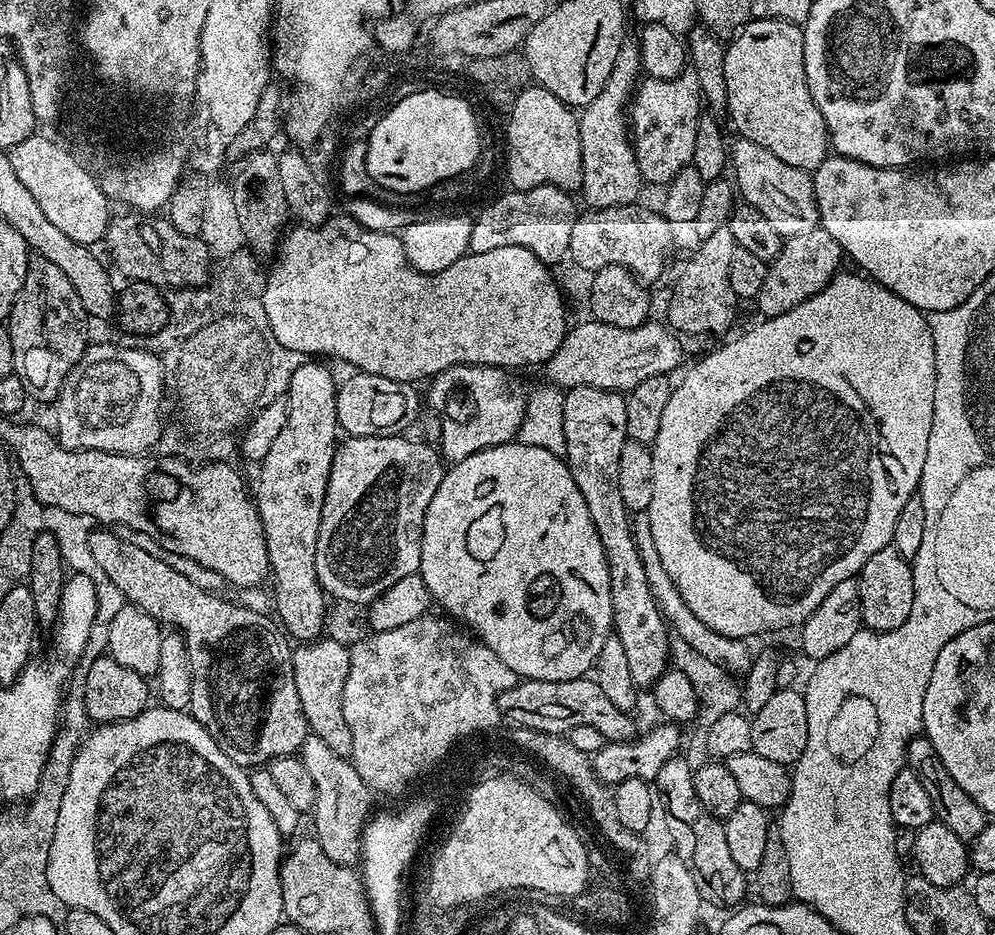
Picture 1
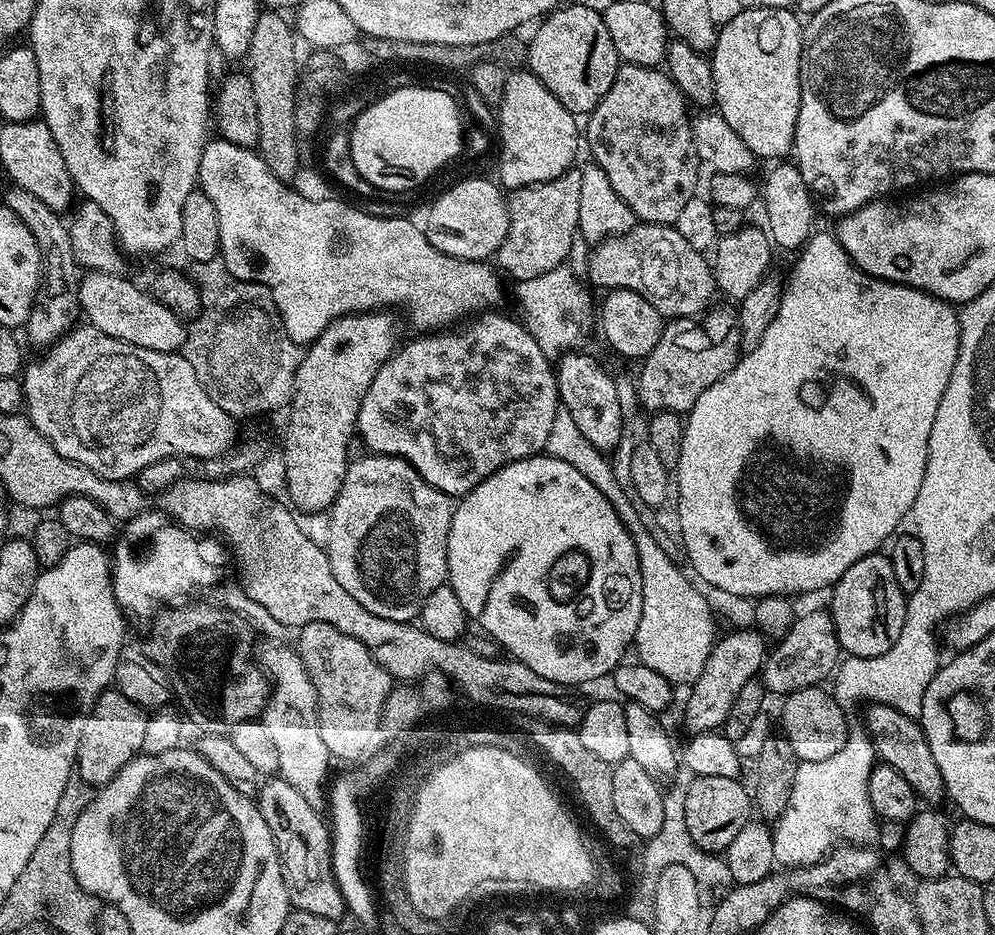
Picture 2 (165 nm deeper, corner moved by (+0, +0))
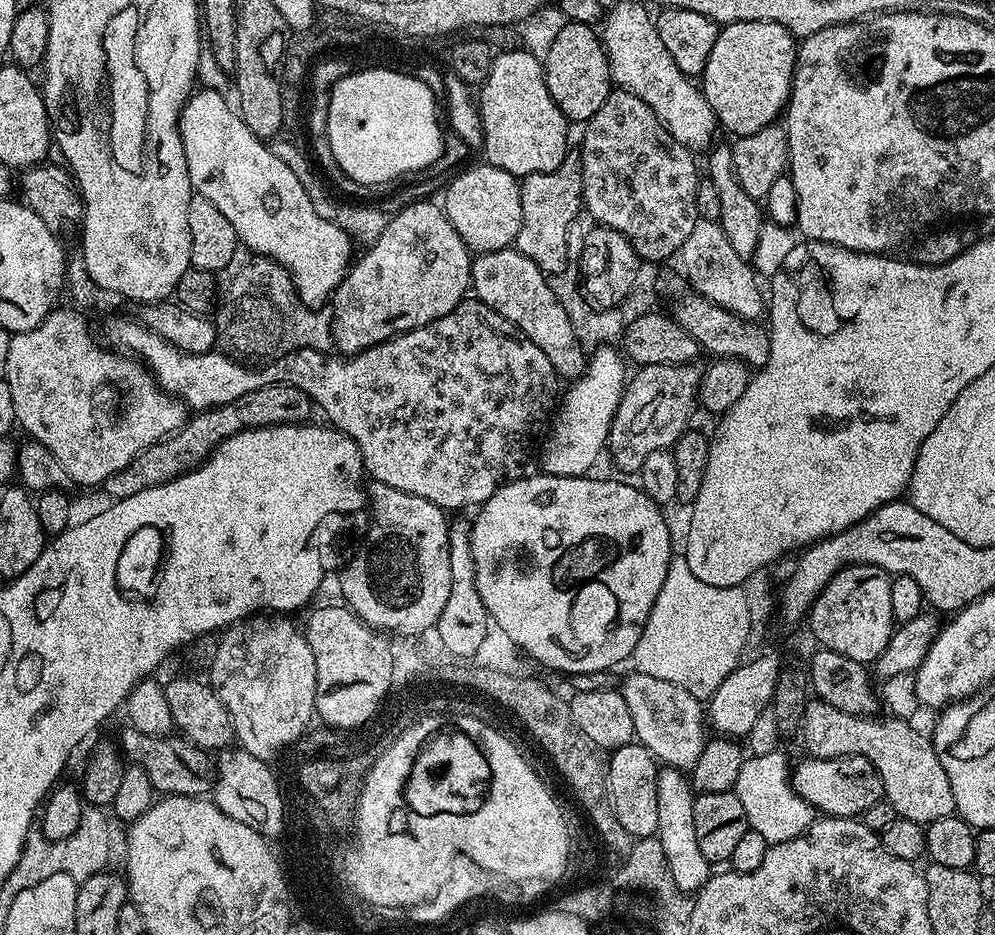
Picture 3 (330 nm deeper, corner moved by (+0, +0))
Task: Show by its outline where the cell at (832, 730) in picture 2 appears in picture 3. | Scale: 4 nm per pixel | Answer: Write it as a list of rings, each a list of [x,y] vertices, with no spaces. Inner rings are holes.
[[[819,698],[809,699],[805,707],[802,734],[813,757],[818,760],[864,756],[880,775],[884,787],[884,799],[894,806],[901,820],[927,825],[938,818],[953,815],[956,810],[954,790],[950,790],[950,778],[938,762],[938,754],[931,739],[907,724],[907,719],[880,720],[876,716],[846,714],[838,706],[830,706]]]

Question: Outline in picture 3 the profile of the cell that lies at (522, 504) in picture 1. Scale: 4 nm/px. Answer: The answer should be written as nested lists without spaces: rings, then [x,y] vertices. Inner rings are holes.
[[[525,474],[519,480],[512,480],[508,484],[503,484],[492,497],[485,503],[479,505],[478,511],[475,513],[476,520],[471,521],[472,538],[470,541],[470,551],[472,553],[472,563],[476,565],[476,585],[478,586],[478,594],[482,594],[482,602],[488,611],[488,619],[506,630],[506,634],[515,642],[519,651],[523,653],[529,661],[535,662],[537,660],[540,664],[545,664],[548,668],[553,668],[551,671],[556,674],[575,674],[578,672],[607,672],[615,669],[615,664],[620,664],[629,659],[634,650],[634,646],[638,646],[638,638],[642,634],[642,630],[646,626],[646,618],[650,618],[650,610],[654,606],[654,598],[658,598],[658,590],[662,590],[662,582],[666,582],[666,570],[668,563],[672,561],[674,549],[672,549],[672,532],[668,529],[668,524],[664,521],[661,505],[655,504],[648,495],[645,494],[644,489],[636,487],[625,482],[623,479],[615,480],[609,478],[607,480],[595,480],[591,475],[585,474],[583,476],[550,476],[547,474],[539,474],[540,476],[531,476]]]

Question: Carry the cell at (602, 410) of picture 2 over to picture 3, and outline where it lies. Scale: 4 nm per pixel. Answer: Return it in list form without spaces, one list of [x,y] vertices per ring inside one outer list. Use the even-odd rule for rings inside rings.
[[[503,248],[493,252],[479,253],[472,261],[471,291],[475,299],[482,301],[490,310],[502,314],[506,322],[514,322],[514,326],[522,329],[550,358],[550,366],[556,368],[557,377],[575,381],[583,376],[588,366],[589,353],[578,334],[574,332],[574,326],[563,308],[563,299],[556,297],[554,289],[548,285],[549,277],[526,254],[522,254],[515,248]]]

